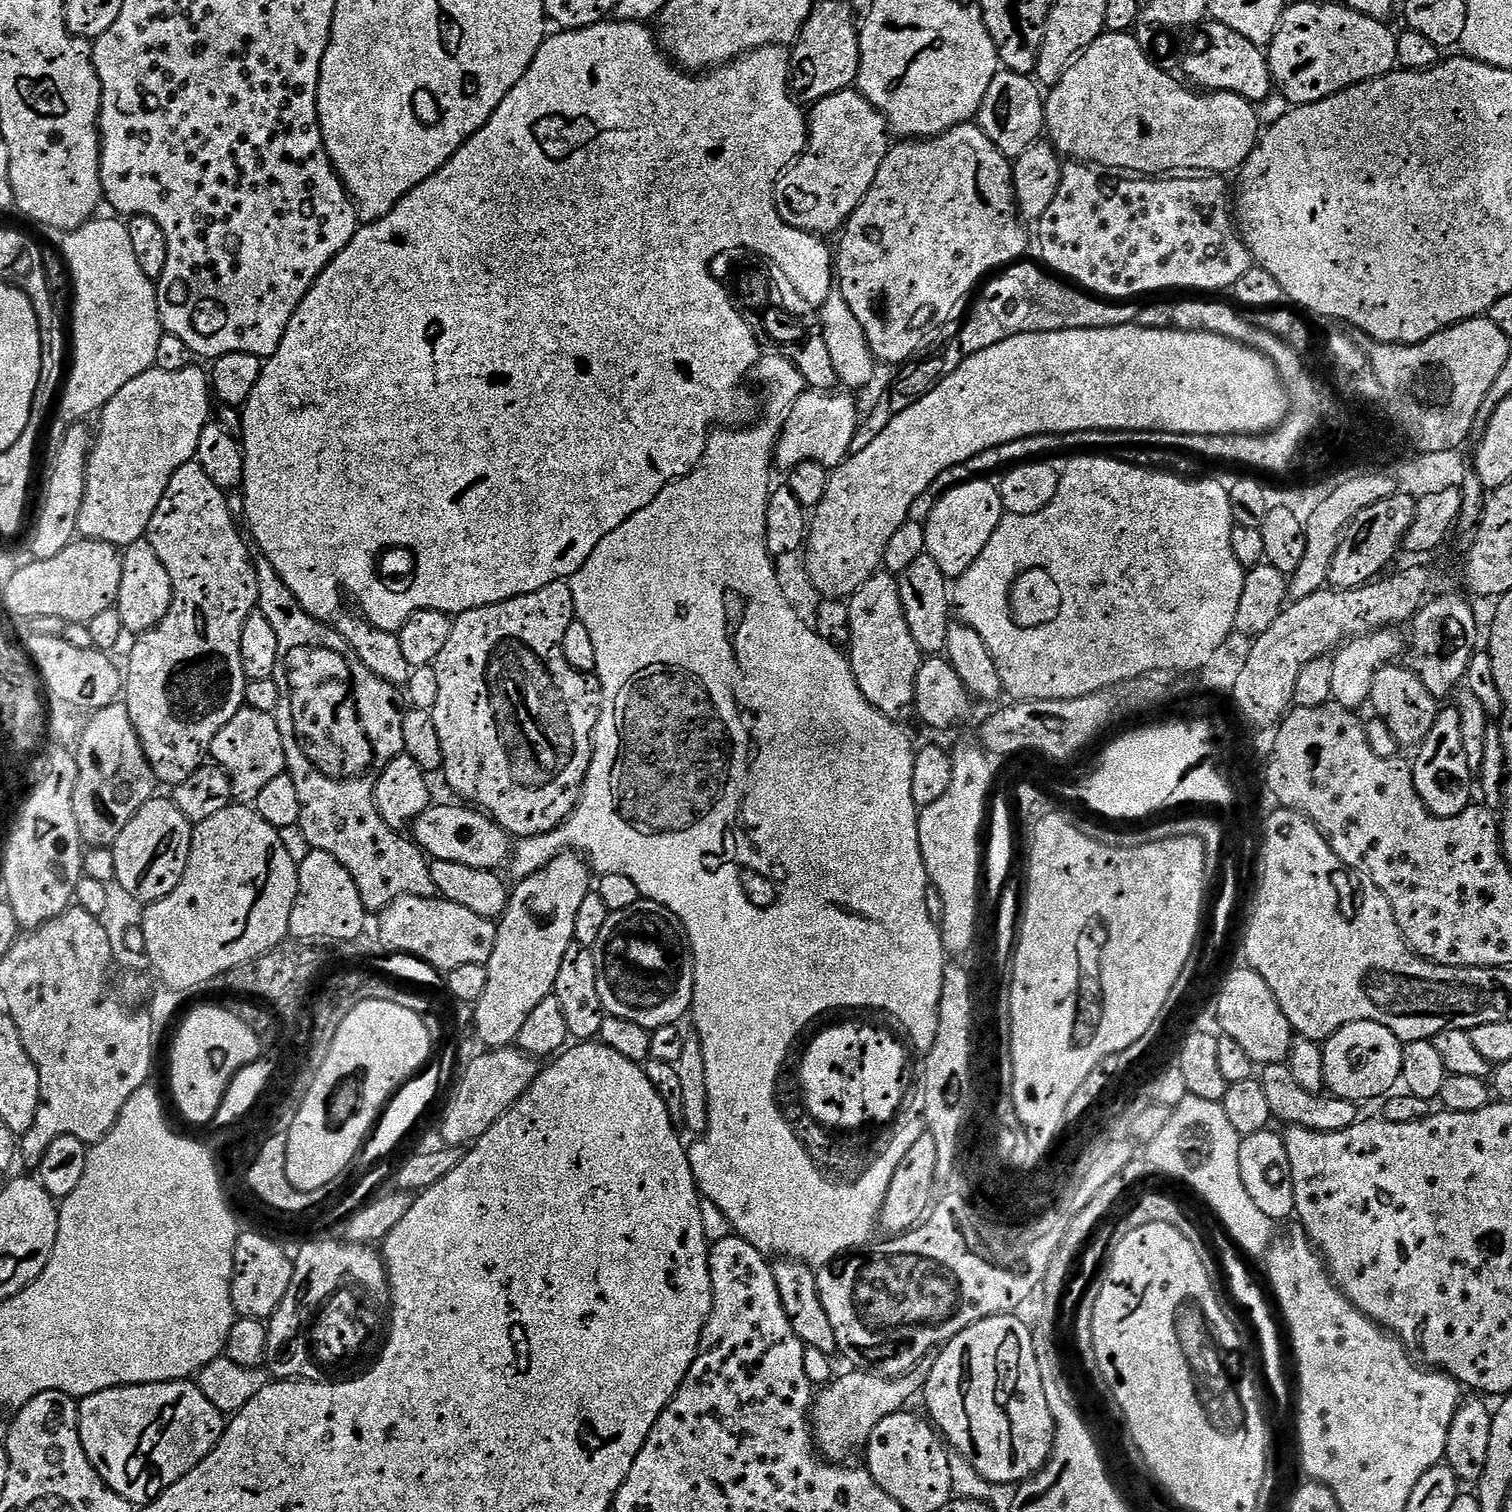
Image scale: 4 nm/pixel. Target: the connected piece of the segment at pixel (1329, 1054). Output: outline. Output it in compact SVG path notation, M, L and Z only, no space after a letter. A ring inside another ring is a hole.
M1350 1022L1342 1026L1342 1030L1335 1032L1330 1039L1323 1041L1322 1047L1324 1049L1324 1086L1333 1096L1353 1102L1376 1099L1379 1101L1395 1089L1392 1088L1395 1084L1401 1083L1400 1071L1404 1044L1390 1030L1386 1030L1386 1026L1378 1022Z

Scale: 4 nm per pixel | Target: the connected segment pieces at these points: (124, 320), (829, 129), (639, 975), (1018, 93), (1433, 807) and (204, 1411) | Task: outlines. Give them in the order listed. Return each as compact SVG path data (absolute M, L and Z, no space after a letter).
M93 218L81 228L73 228L64 240L64 260L72 271L72 284L76 287L76 305L70 320L70 367L58 396L58 412L64 426L71 426L95 417L100 409L138 374L150 371L158 358L158 342L162 335L160 311L156 301L154 281L142 274L134 246L130 243L128 225L123 219L100 220Z
M859 90L830 94L815 101L811 108L808 116L808 144L804 153L785 168L776 183L776 209L790 226L817 234L836 234L847 224L862 198L866 198L878 174L878 166L882 166L888 153L890 129L888 119Z
M641 898L627 910L610 912L598 942L592 948L594 962L598 962L598 998L609 1016L626 1018L638 1022L638 1026L649 1030L667 1024L680 1024L689 1015L694 994L694 962L692 943L688 941L688 931L669 908L653 900Z
M1007 70L997 72L990 82L990 90L986 90L986 98L982 98L978 123L990 138L990 142L994 142L994 146L998 146L1004 156L1020 156L1030 145L1041 139L1045 131L1045 97L1042 92L1040 96L1040 91L1041 85L1032 76L1023 76Z
M1455 706L1444 707L1437 711L1430 734L1426 734L1424 741L1415 749L1416 760L1411 761L1414 786L1424 805L1435 816L1462 814L1462 810L1466 810L1474 800L1474 774L1462 746L1462 718Z
M191 1379L102 1390L98 1394L83 1397L78 1407L80 1441L82 1450L86 1450L86 1458L90 1458L94 1470L108 1483L108 1487L133 1506L143 1506L157 1500L170 1486L174 1486L174 1482L190 1474L194 1466L212 1453L226 1427L225 1413L220 1412L206 1398L199 1383Z

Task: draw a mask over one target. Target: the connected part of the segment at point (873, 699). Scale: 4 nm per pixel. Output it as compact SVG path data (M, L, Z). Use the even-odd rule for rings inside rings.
M883 570L875 572L870 579L862 582L857 592L852 593L847 601L850 614L850 663L852 672L858 682L858 690L884 716L900 718L904 711L911 709L916 702L916 675L922 663L922 653L918 642L914 642L914 634L910 634L910 622L906 622L906 614L902 610L902 594L899 579L891 572Z

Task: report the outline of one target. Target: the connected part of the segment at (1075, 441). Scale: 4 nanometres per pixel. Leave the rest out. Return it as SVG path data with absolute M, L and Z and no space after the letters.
M1098 430L1097 432L1071 432L1065 436L1031 436L1030 438L1022 438L1015 440L1009 444L1002 446L994 446L987 448L982 455L975 456L972 460L967 460L962 465L963 475L968 478L980 478L985 474L992 474L988 472L999 473L1001 470L1009 468L1016 468L1019 464L1030 464L1039 461L1041 458L1052 458L1048 456L1064 456L1063 458L1071 458L1074 456L1105 456L1111 460L1123 460L1125 462L1131 461L1132 457L1132 440L1134 440L1134 433L1130 430Z

